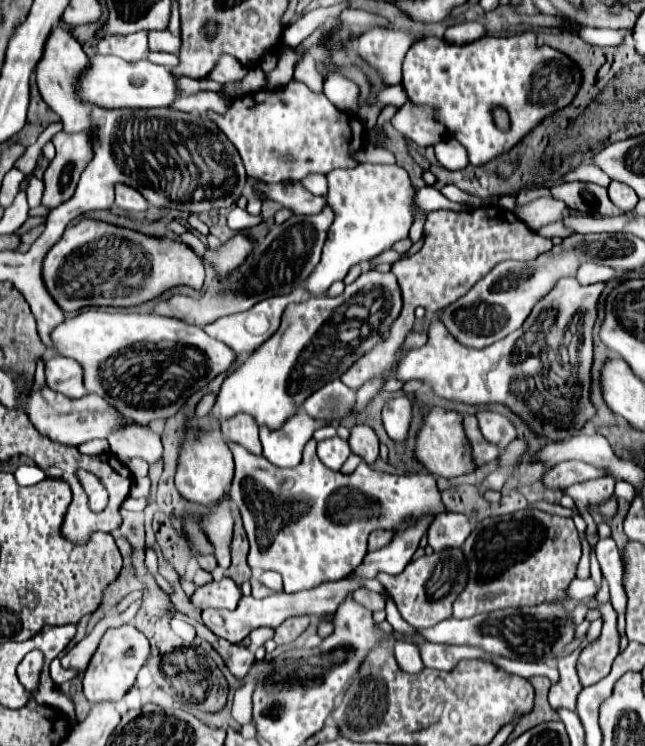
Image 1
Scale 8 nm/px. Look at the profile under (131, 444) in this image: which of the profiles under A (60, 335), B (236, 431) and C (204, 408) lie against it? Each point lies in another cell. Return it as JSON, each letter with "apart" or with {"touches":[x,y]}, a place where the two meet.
{"A":{"touches":[139,423]},"B":"apart","C":"apart"}

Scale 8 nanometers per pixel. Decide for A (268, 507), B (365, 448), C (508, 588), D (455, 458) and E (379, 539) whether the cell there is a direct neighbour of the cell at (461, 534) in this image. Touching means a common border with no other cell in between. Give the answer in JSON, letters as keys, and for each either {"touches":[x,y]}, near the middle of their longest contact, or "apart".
{"A":{"touches":[438,514]},"B":"apart","C":{"touches":[468,536]},"D":"apart","E":"apart"}

